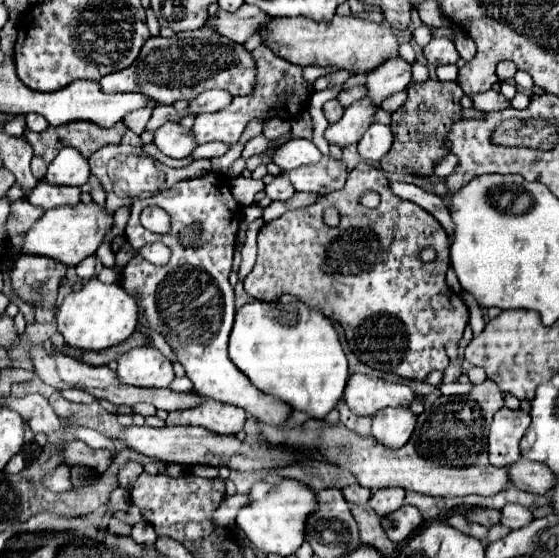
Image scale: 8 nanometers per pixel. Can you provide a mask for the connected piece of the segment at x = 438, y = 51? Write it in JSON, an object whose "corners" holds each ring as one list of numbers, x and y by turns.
{"corners":[[435,37,429,41,429,45,423,49,425,53,425,59,429,61,429,65,449,65,449,63,457,63,459,59,459,53,453,45,451,39,447,37]]}

